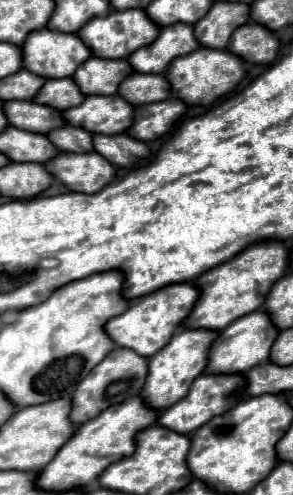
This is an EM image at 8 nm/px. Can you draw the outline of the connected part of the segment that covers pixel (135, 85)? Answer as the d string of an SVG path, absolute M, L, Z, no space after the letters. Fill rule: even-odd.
M132 74L132 78L126 78L120 84L118 94L126 98L132 106L140 104L152 104L162 102L172 96L170 82L162 74Z

